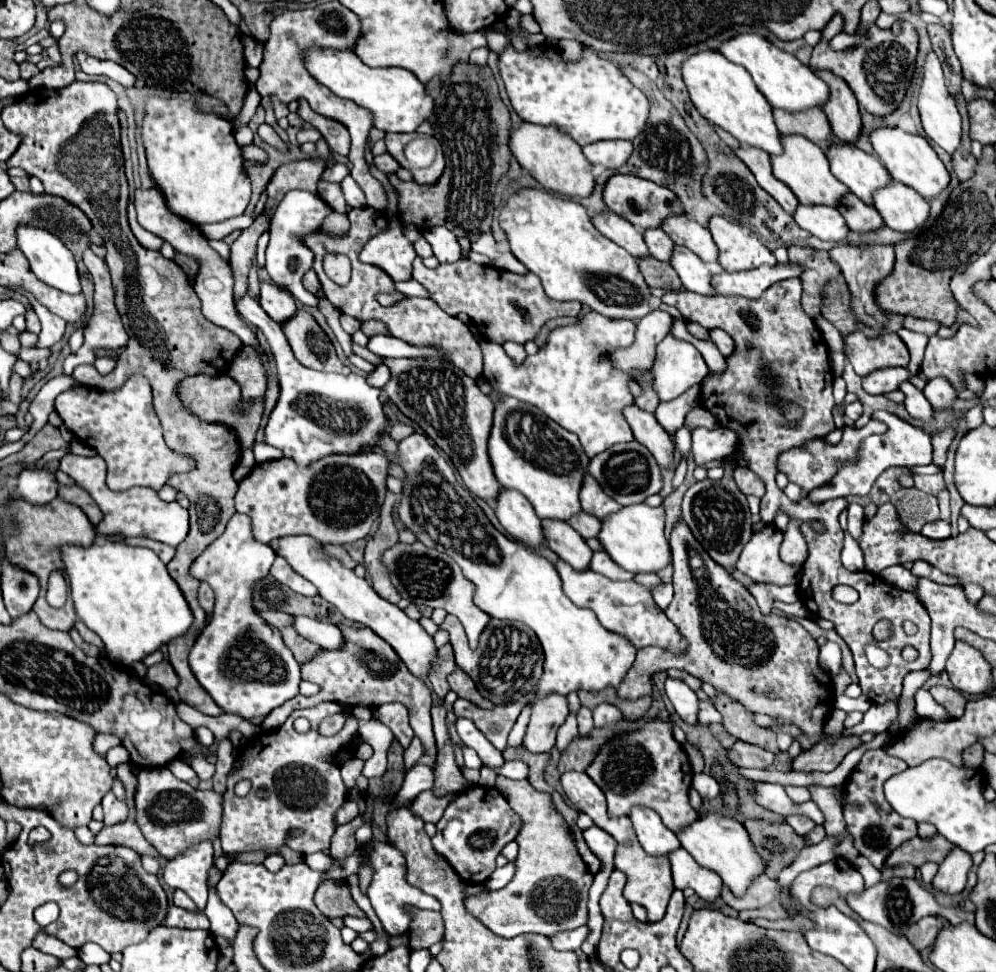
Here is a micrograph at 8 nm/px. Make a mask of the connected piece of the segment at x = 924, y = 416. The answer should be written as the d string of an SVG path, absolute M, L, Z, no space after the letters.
M903 382L901 392L905 392L905 408L911 414L911 418L921 420L921 422L931 422L933 420L933 408L929 400L919 392L911 382Z

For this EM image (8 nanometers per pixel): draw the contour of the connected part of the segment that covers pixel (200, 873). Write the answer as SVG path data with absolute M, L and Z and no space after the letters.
M199 842L165 864L163 880L171 888L187 892L197 908L203 910L207 904L205 876L209 874L209 866L213 866L213 846Z

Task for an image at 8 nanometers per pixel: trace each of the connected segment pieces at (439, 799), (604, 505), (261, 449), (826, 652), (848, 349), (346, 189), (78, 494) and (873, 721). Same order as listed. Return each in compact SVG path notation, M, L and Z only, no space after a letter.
M433 788L425 790L413 800L413 812L417 816L421 816L423 822L439 822L439 818L443 816L443 812L449 806L449 800L453 796L457 796L457 792L447 792L443 796L435 796Z
M585 476L583 488L581 488L581 508L583 512L589 512L597 516L599 520L605 520L605 516L611 516L613 512L619 512L623 506L617 504L613 498L609 498L603 488L593 480L593 476Z
M253 444L253 454L255 454L255 462L267 462L267 460L279 460L281 452L277 452L277 448L269 446L269 444Z
M827 642L825 646L821 646L819 664L821 664L821 668L825 668L831 674L831 678L835 678L841 672L841 668L843 668L841 648L835 642Z
M861 332L849 334L845 338L845 354L861 378L883 368L907 368L911 360L905 342L894 332L883 332L875 340L867 340Z
M347 176L347 178L341 182L341 190L343 190L343 196L345 196L349 208L365 206L365 194L361 192L361 188L357 186L357 182L355 182L351 176Z
M59 484L59 498L63 498L63 500L69 502L69 504L79 506L79 508L89 516L89 520L91 520L93 524L97 524L97 522L101 520L99 508L97 508L97 512L95 512L95 502L91 500L91 496L89 496L83 488L79 488L79 486L61 486L61 484Z
M889 700L885 704L871 704L863 720L853 728L846 728L843 735L861 736L863 732L885 732L891 720L897 718L897 710L899 710L899 700Z

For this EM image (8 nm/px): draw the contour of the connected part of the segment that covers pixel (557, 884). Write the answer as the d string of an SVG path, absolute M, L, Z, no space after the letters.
M497 776L495 786L501 788L513 812L521 816L521 828L515 838L519 844L517 872L505 888L485 888L481 896L469 896L465 900L467 910L491 932L503 938L513 938L525 932L555 936L557 932L587 924L587 894L593 884L593 874L579 856L563 814L553 808L551 794L537 792L527 780L509 780L505 776Z

